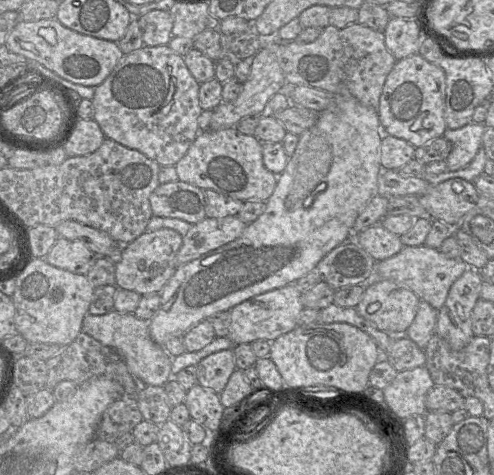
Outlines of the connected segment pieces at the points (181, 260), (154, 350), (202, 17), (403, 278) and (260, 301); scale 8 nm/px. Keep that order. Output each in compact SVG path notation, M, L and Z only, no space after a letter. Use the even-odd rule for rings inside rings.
M238 216L205 217L192 224L176 254L176 268L239 238L246 225Z
M111 312L103 315L87 314L82 321L82 331L101 344L115 349L123 357L131 375L141 386L161 386L172 378L172 357L162 346L156 344L149 332L149 321L140 319L134 313Z
M174 3L169 11L173 17L174 24L168 46L183 57L193 48L194 40L197 35L205 30L218 29L220 24L220 20L210 14L208 3Z
M426 245L404 246L396 255L377 261L375 279L390 280L415 293L420 300L439 310L448 296L451 285L468 269L460 258L448 258L439 249Z
M295 284L249 298L230 310L231 324L228 338L234 345L252 343L257 340L273 341L298 326L298 317L304 306L301 301L302 292Z

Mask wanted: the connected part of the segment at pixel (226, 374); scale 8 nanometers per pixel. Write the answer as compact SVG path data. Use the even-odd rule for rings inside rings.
M233 349L212 353L197 364L198 384L220 394L236 369Z

